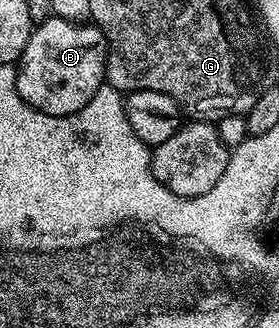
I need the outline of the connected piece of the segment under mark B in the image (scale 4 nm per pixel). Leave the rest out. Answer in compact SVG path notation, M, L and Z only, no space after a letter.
M53 17L39 22L31 30L30 40L24 49L22 58L16 64L18 73L18 92L20 97L30 107L42 111L46 115L71 115L88 101L92 101L106 78L106 38L102 36L102 30L86 23L69 23L63 19Z

